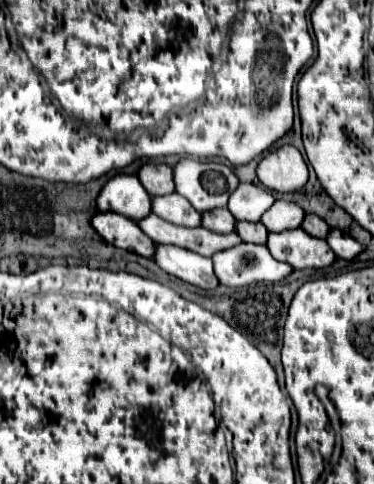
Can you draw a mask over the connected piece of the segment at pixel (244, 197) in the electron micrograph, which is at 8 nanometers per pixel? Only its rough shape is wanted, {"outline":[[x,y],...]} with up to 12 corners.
{"outline":[[240,183],[228,209],[238,221],[260,221],[272,193]]}

